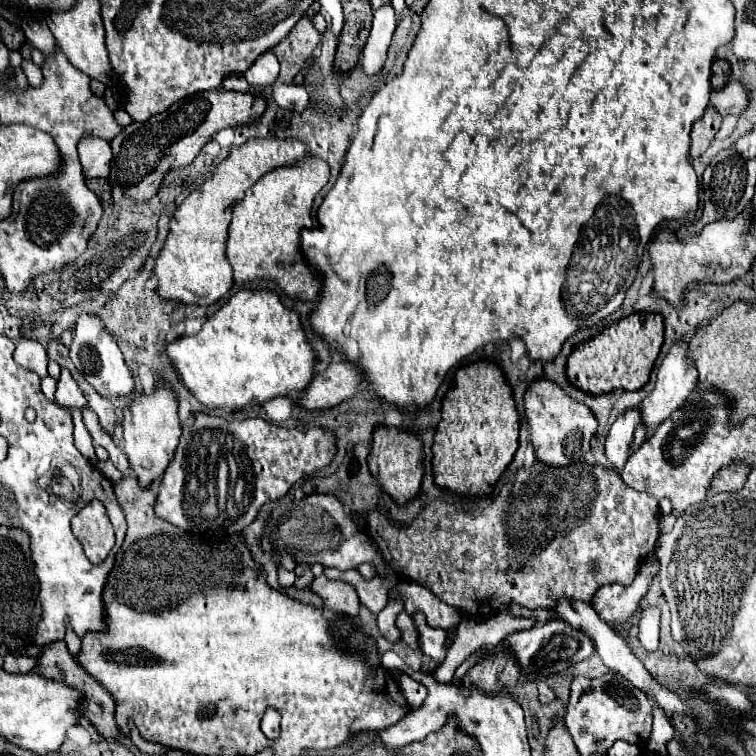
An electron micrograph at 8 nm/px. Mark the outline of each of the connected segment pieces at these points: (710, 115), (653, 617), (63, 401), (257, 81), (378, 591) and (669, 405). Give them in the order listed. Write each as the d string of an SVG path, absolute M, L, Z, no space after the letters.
M709 106L705 110L703 118L693 124L693 130L691 130L691 158L701 156L709 148L709 144L715 138L719 126L721 126L721 114L715 108Z
M647 606L645 612L639 612L637 636L641 646L645 646L645 650L653 652L659 646L659 620L661 620L661 610L657 606Z
M61 368L61 376L57 380L57 392L55 392L55 402L63 408L83 408L87 404L85 394L81 392L81 388L77 386L75 378L71 376L71 372L67 368Z
M273 50L261 54L243 76L247 78L249 86L257 86L257 88L271 86L275 82L275 78L279 76L279 62L277 62Z
M325 568L323 574L331 580L343 580L343 582L351 584L359 594L361 604L365 604L373 614L379 614L385 608L385 604L389 602L389 588L393 584L401 582L401 578L391 572L389 572L389 580L381 580L381 576L365 580L357 568L349 570L349 572L341 572L339 568Z
M673 342L673 346L669 348L669 354L665 356L665 360L659 366L659 374L657 374L657 384L653 388L653 392L643 400L641 404L641 412L643 412L643 420L645 426L649 428L649 432L653 432L663 420L667 420L677 408L681 408L681 404L685 404L685 400L689 398L691 390L697 384L697 368L693 368L693 362L687 358L687 342Z

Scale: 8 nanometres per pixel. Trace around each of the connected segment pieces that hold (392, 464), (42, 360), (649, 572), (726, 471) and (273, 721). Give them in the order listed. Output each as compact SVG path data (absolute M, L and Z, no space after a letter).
M377 426L373 432L373 446L369 452L369 468L381 488L389 492L399 504L415 498L423 478L423 442L409 430L395 426Z
M21 338L17 342L13 358L17 360L17 364L37 372L39 376L47 374L47 348L43 344L39 344L39 340Z
M653 556L643 562L631 586L621 584L601 586L601 590L597 590L597 596L593 596L593 610L621 636L625 636L627 620L631 614L635 614L639 600L647 594L651 580L657 576L657 572L659 572L659 558Z
M737 462L731 464L731 466L727 466L727 468L723 468L721 472L715 474L715 478L713 478L713 482L711 482L709 494L735 492L735 490L739 490L739 488L745 484L749 472L751 472L751 466L747 466L747 464L737 464Z
M265 714L261 722L261 730L269 740L277 740L279 736L279 716L277 714Z

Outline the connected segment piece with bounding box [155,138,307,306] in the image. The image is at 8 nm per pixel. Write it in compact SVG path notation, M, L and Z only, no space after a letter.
M249 138L241 146L233 146L227 160L223 160L213 176L199 184L177 208L171 218L171 230L165 240L165 246L155 264L155 276L159 280L157 292L161 298L175 298L183 304L213 304L229 292L233 286L233 270L225 256L227 228L231 222L233 206L245 196L245 190L251 188L265 172L295 164L301 156L307 154L305 144L291 138Z

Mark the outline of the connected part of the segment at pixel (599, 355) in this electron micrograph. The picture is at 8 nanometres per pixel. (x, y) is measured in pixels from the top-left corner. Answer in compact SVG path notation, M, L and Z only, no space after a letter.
M635 312L603 328L599 336L579 342L567 360L567 376L575 386L591 394L605 394L617 388L639 390L649 380L653 362L657 360L661 346L663 346L663 316Z

